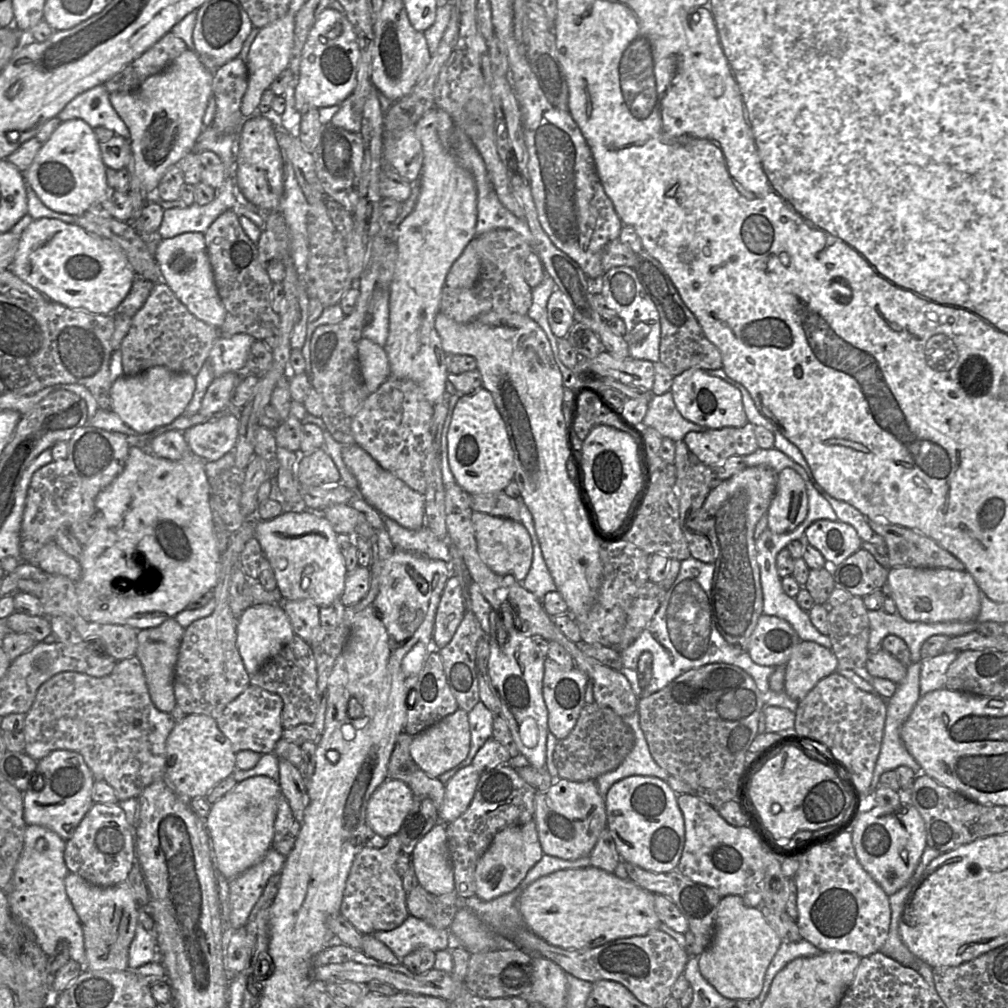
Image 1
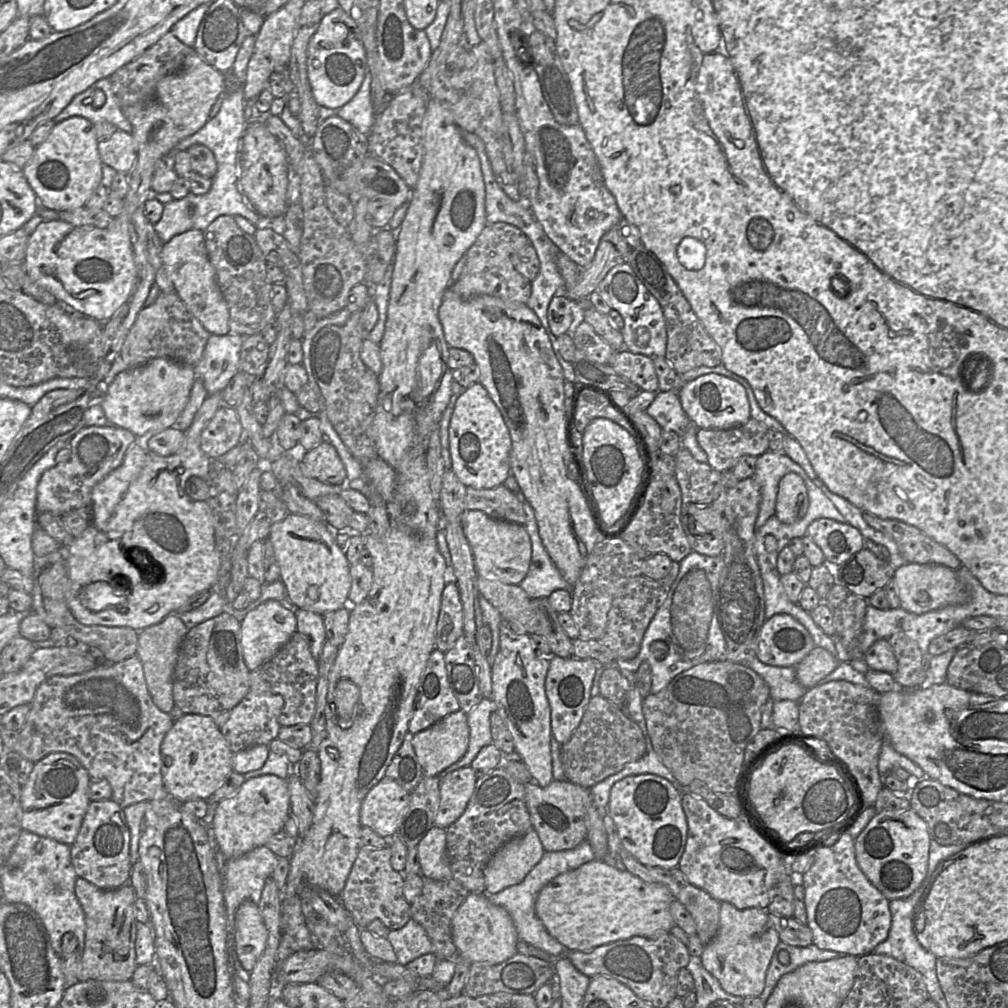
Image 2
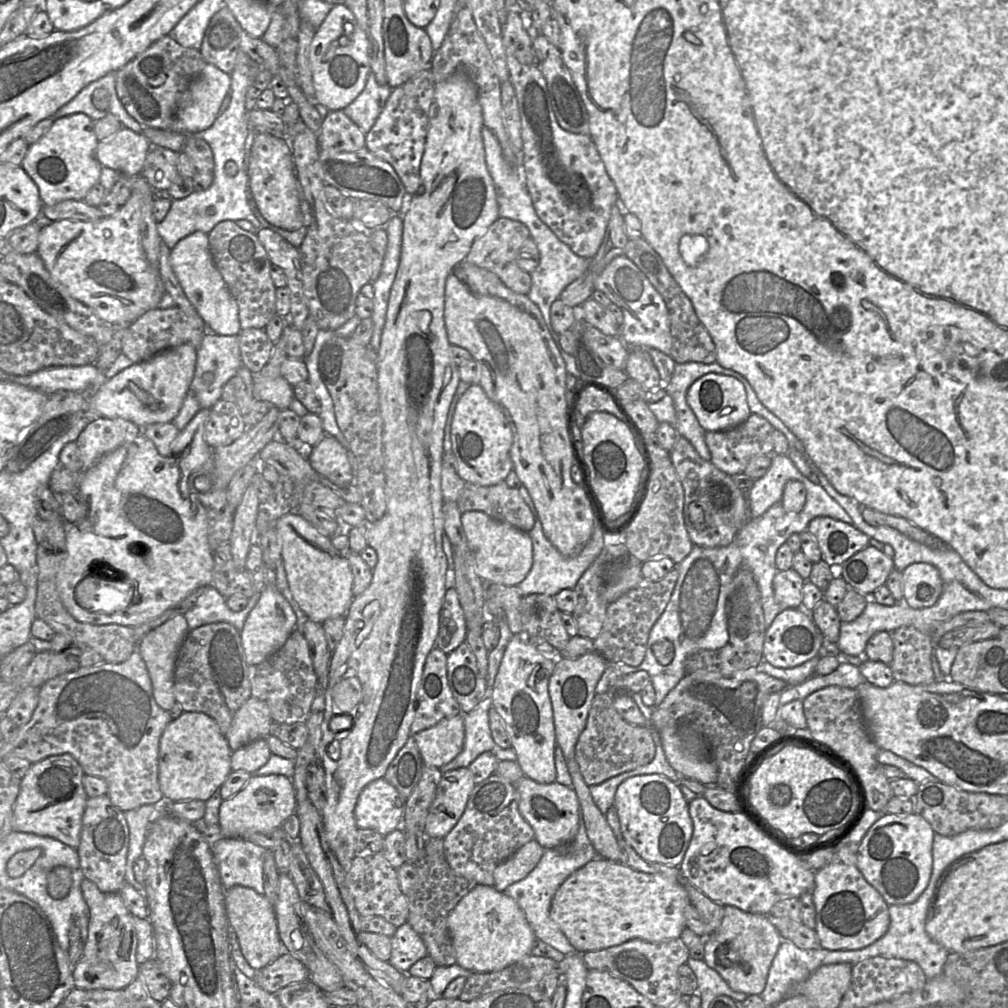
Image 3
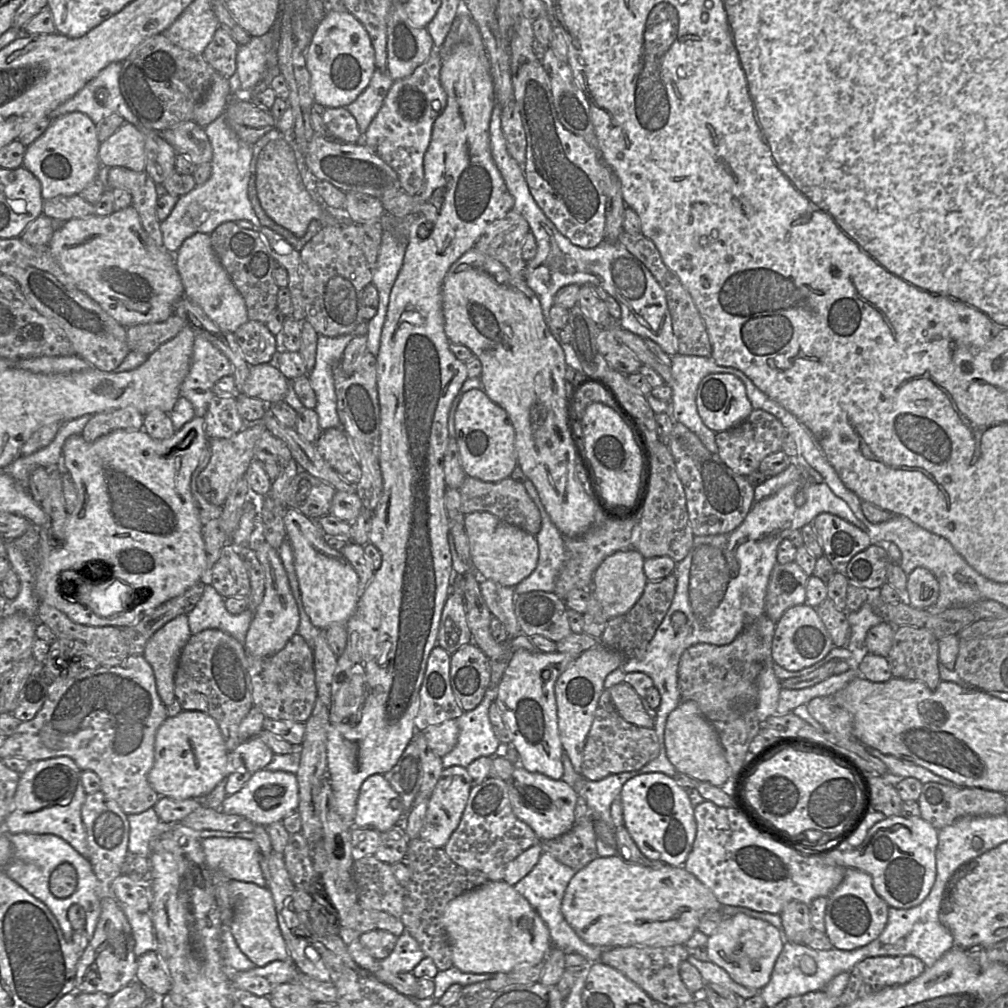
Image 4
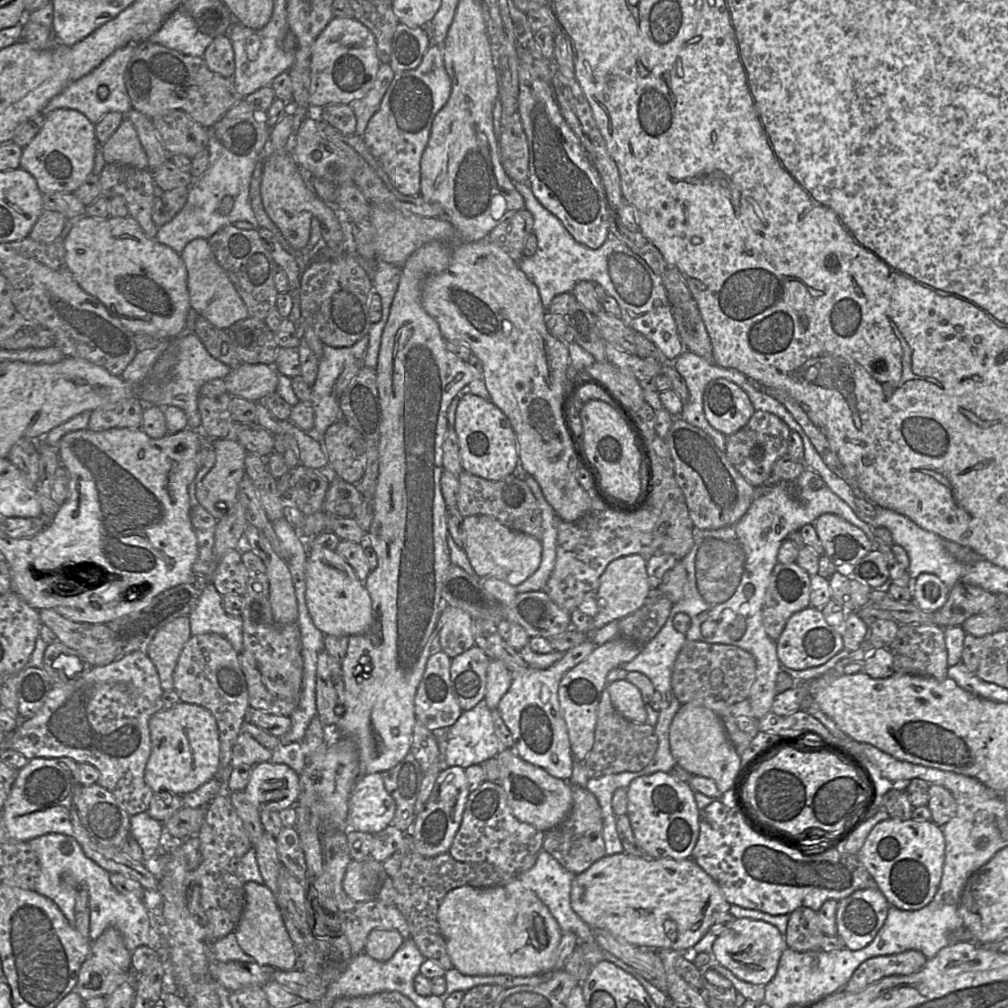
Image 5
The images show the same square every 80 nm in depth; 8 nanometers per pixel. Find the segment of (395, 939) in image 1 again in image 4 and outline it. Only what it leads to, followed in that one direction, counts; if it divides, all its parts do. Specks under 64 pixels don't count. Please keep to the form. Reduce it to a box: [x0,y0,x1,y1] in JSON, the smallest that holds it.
[380,929,426,973]

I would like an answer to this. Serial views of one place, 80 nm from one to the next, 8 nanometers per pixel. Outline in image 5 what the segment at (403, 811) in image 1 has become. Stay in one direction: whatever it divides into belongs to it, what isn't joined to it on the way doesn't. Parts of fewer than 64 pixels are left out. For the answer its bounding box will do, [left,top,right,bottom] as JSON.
[347,773,395,834]

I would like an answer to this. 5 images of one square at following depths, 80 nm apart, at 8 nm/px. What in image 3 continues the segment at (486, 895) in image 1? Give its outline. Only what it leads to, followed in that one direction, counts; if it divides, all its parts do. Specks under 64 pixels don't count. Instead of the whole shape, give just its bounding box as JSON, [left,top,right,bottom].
[493,839,544,892]

